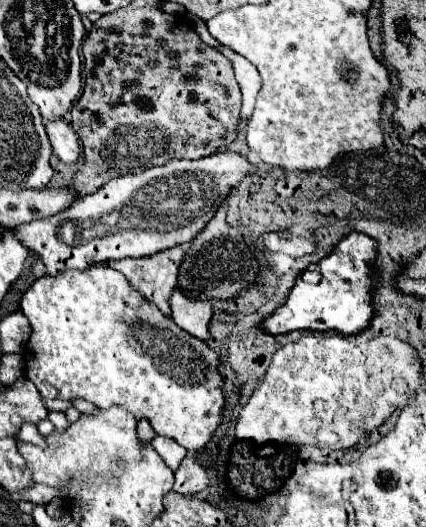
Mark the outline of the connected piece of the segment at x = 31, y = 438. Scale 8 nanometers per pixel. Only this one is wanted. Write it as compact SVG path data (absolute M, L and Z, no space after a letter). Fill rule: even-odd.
M22 426L22 430L18 432L18 436L16 438L20 438L20 440L24 440L24 442L32 442L32 444L36 444L36 446L40 446L40 448L46 448L48 444L46 444L46 438L38 432L38 428L36 426Z

